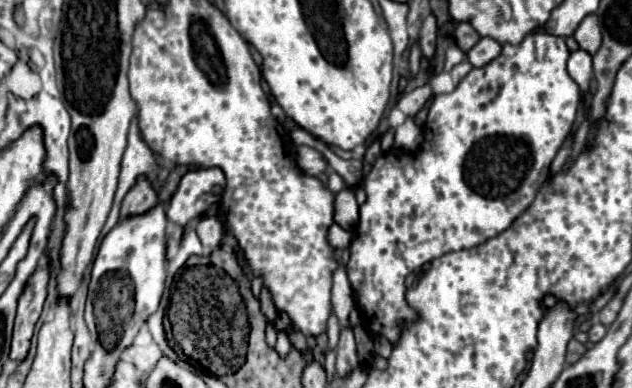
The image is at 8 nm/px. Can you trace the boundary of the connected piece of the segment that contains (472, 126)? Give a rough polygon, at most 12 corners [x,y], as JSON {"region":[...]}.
{"region":[[529,34],[377,156],[347,276],[389,342],[405,276],[501,234],[571,132],[565,38]]}

